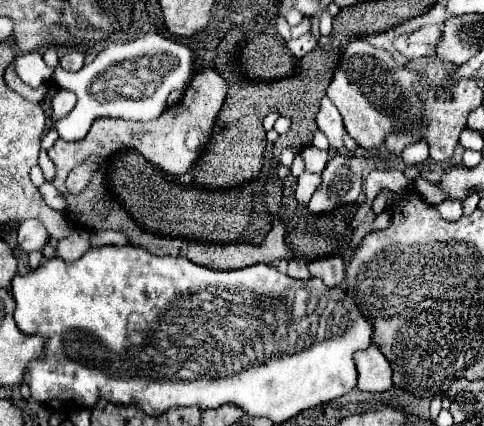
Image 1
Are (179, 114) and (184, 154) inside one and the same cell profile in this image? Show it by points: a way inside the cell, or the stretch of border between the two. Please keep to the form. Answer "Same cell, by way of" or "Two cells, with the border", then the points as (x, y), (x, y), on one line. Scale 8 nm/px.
Same cell, by way of (182, 152)

